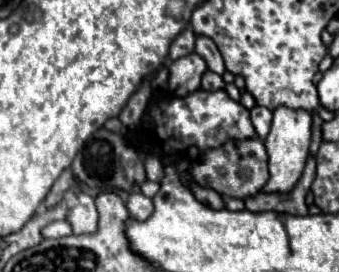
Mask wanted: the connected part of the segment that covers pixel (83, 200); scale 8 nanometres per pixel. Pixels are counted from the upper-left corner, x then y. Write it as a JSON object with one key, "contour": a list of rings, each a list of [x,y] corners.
{"contour":[[[77,194],[77,206],[67,210],[65,220],[71,224],[73,234],[93,234],[97,230],[97,208],[89,194]]]}

